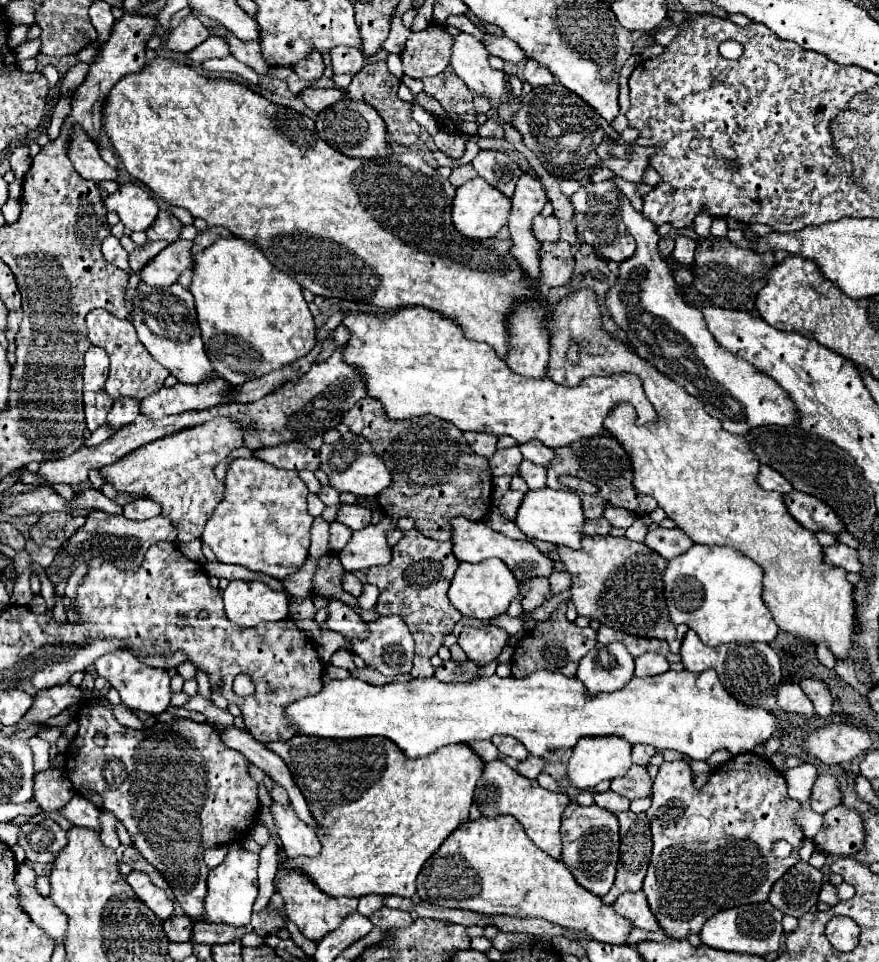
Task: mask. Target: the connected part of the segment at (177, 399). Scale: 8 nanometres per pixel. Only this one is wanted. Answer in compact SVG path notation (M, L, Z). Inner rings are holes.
M211 380L203 384L175 384L173 388L161 388L153 396L139 402L141 414L149 420L159 420L161 416L181 414L185 410L203 410L227 402L227 380Z

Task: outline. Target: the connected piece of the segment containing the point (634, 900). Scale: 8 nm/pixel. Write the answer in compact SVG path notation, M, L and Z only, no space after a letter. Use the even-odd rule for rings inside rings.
M641 890L639 892L625 892L625 894L621 894L615 900L613 910L617 914L621 914L623 918L627 918L635 928L649 930L649 932L659 930L659 924L653 918L653 914L649 912L649 904L647 904L645 894Z

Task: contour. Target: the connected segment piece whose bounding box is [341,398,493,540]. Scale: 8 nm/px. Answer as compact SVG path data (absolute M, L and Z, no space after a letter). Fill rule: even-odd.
M371 398L359 400L349 412L345 412L341 422L347 424L349 432L359 434L371 442L373 452L381 456L383 464L391 474L391 486L377 496L377 504L381 506L385 516L393 520L411 518L415 522L415 530L423 532L423 536L429 536L433 540L449 540L451 536L449 520L453 516L465 516L467 520L473 520L473 522L479 522L487 516L491 508L491 488L493 488L489 462L487 458L477 456L469 448L463 432L453 424L447 424L445 420L437 420L431 416L411 418L411 420L389 420L381 410L381 404L377 404L377 400L371 400Z

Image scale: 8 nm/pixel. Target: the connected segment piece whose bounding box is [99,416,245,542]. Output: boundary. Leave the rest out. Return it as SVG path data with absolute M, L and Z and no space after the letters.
M219 416L197 428L181 430L177 434L141 446L121 460L99 468L103 482L115 486L119 492L147 492L151 500L161 504L163 516L177 526L177 542L191 542L201 536L209 516L215 512L217 502L223 500L225 488L219 486L213 470L235 448L243 446L245 430L235 420Z

